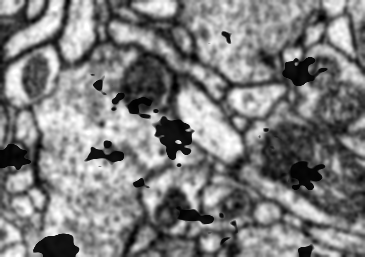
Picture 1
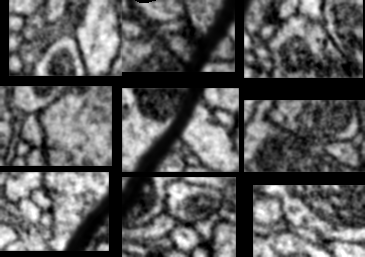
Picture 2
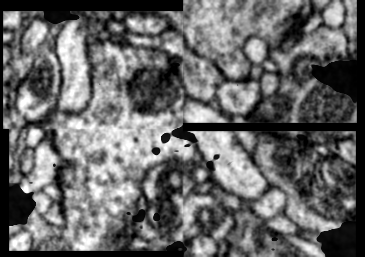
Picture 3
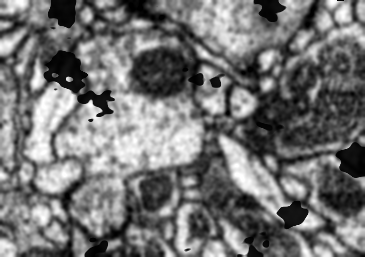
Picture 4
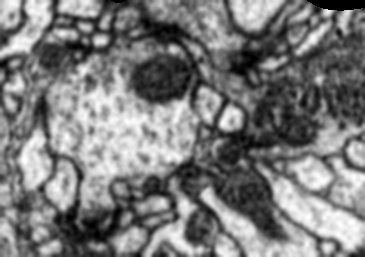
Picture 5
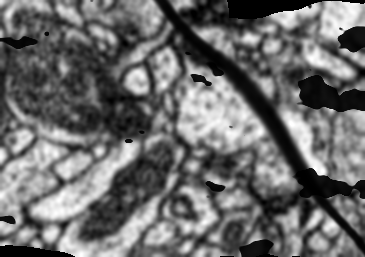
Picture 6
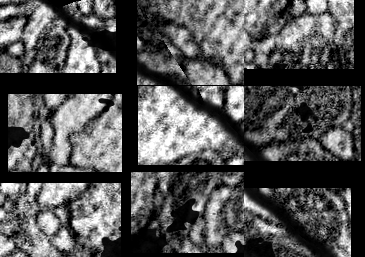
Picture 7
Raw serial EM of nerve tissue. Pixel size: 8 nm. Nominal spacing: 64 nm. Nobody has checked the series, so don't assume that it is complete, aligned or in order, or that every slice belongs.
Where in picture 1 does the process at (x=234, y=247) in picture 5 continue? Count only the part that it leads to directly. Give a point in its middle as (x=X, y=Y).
(x=209, y=242)

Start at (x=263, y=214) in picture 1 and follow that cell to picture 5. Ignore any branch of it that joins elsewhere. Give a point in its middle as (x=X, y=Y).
(x=315, y=175)

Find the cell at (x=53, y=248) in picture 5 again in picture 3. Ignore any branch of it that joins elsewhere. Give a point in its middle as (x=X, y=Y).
(x=55, y=217)

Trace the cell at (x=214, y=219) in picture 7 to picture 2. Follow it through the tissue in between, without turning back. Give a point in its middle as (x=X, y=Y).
(x=187, y=202)

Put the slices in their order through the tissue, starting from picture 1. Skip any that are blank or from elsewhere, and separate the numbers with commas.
1, 2, 3, 7, 4, 6, 5

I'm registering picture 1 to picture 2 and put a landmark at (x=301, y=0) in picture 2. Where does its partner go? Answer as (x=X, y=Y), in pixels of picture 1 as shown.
(x=330, y=24)

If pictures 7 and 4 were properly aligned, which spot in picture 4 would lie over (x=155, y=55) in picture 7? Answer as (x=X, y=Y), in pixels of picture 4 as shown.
(x=144, y=34)

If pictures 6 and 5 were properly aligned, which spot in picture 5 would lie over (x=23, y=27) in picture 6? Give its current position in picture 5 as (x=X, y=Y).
(x=362, y=40)

